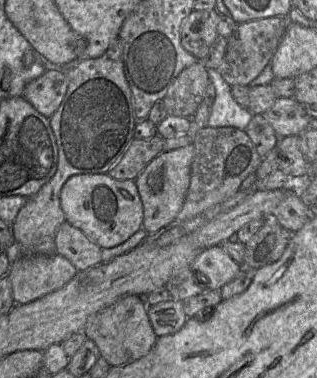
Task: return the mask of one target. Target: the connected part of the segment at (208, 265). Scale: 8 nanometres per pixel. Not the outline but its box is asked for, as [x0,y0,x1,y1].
[192,245,241,290]

